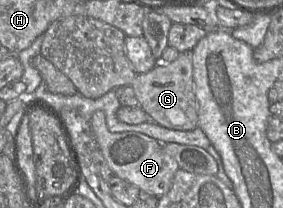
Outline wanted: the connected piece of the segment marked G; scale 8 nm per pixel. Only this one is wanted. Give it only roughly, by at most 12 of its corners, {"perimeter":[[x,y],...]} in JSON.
{"perimeter":[[192,51],[137,74],[139,106],[172,130],[198,127]]}

